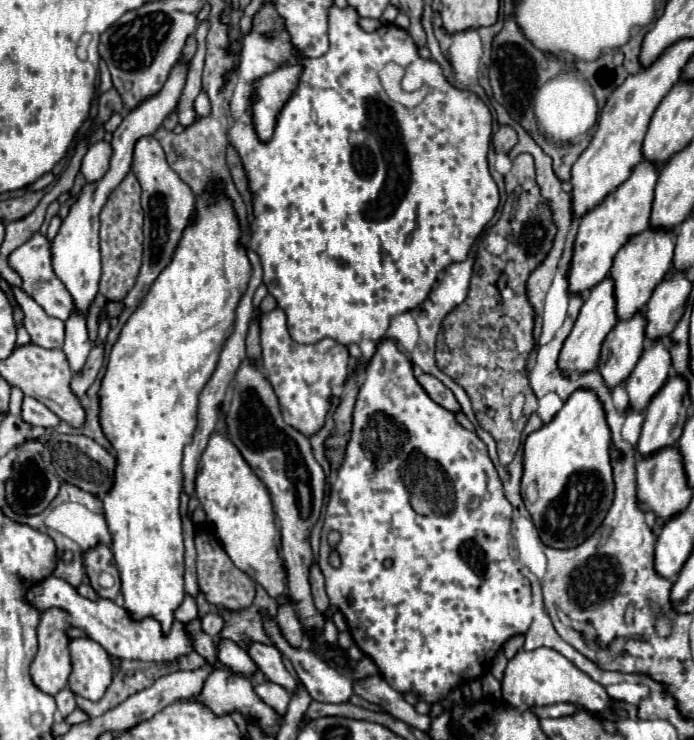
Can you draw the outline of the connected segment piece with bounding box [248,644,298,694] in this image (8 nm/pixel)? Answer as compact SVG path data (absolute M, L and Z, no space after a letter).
M250 644L248 650L250 658L256 662L256 666L266 674L266 678L274 684L280 684L282 688L286 688L288 694L296 694L298 688L298 680L288 674L288 670L282 664L282 654L274 648L274 646L266 646L266 644Z

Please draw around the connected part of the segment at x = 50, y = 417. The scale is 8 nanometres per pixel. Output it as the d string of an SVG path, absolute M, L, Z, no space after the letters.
M24 396L24 400L22 400L20 418L30 426L42 426L42 428L60 424L60 418L56 418L56 414L52 414L52 410L48 410L42 402L38 402L30 396Z

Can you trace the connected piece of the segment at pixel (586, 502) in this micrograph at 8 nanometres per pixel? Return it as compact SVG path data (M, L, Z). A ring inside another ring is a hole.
M578 388L564 402L562 410L546 422L540 430L528 434L524 442L524 476L522 476L522 496L530 486L536 486L536 502L526 502L532 520L540 532L540 538L546 546L552 548L574 548L582 544L588 536L596 532L604 520L612 500L614 500L614 476L610 466L610 446L612 434L606 422L604 406L598 394L592 388Z

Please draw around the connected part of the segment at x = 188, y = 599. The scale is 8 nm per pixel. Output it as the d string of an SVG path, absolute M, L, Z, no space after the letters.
M185 596L180 608L176 610L174 616L175 619L182 623L197 619L199 614L196 600L192 598L192 596Z

